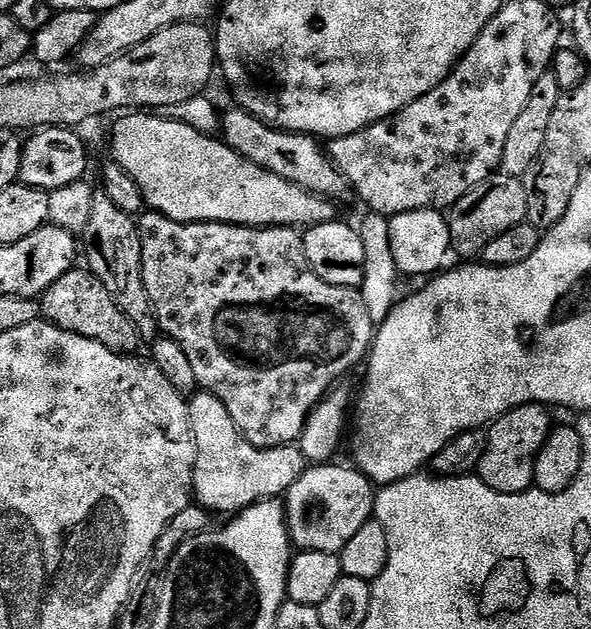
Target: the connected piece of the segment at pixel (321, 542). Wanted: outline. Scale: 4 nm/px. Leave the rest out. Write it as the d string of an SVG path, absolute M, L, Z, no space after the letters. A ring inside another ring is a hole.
M327 462L314 464L307 467L306 472L293 486L286 491L284 497L284 511L286 513L286 528L290 532L290 543L295 549L303 552L320 550L321 552L333 552L341 554L344 546L348 546L360 526L364 526L374 515L375 485L357 467L345 468L339 462Z

